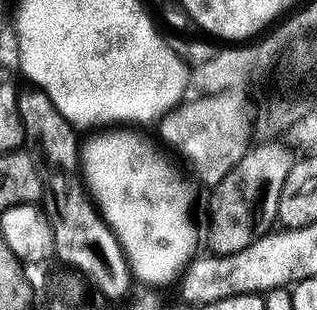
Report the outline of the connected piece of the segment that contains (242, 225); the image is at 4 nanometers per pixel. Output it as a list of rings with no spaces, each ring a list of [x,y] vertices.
[[[258,142],[250,146],[249,152],[212,188],[213,196],[209,199],[209,243],[218,255],[230,255],[239,249],[247,249],[256,239],[268,235],[277,223],[279,209],[279,193],[283,193],[283,181],[287,181],[287,173],[291,173],[291,165],[295,161],[284,142]]]

